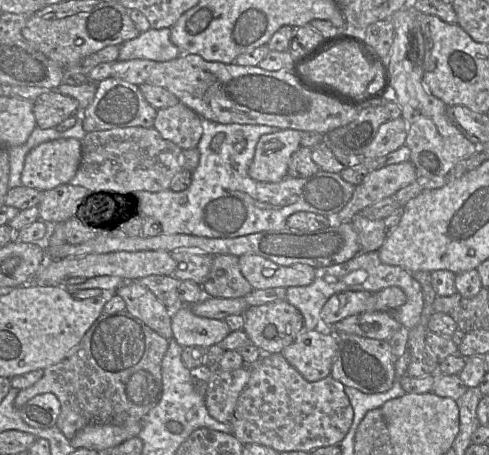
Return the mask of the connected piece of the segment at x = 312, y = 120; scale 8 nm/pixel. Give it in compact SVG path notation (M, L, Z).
M181 54L164 62L148 59L115 61L112 63L111 76L139 86L150 84L167 89L201 118L220 124L267 125L279 129L294 129L301 132L315 131L326 134L353 121L359 110L343 105L325 95L310 92L303 88L288 69L277 71L264 70L257 66L240 66L235 63L206 61L197 54Z

